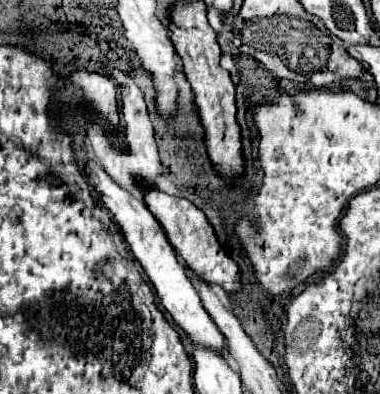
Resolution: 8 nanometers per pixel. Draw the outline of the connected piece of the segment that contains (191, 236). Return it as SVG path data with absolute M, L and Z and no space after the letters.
M145 190L145 202L151 210L151 214L157 218L157 222L163 226L171 246L175 248L177 256L181 260L185 260L185 264L201 278L205 280L205 284L211 284L213 286L219 286L225 290L225 294L233 296L237 294L243 284L241 284L241 272L239 272L239 266L229 258L229 254L223 250L223 246L219 244L217 236L215 236L215 230L211 228L211 224L207 222L205 214L195 206L191 204L189 200L185 198L175 198L175 196L169 196L161 190Z

